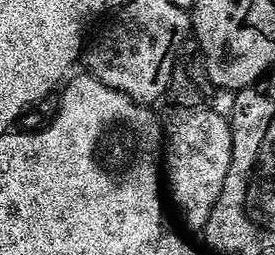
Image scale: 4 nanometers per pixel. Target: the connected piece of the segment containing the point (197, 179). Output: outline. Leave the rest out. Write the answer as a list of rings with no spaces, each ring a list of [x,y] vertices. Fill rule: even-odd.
[[[207,107],[174,111],[170,122],[164,125],[164,197],[168,202],[168,213],[175,217],[186,229],[201,230],[208,215],[224,187],[224,175],[232,159],[232,135],[230,122],[225,116],[213,113]]]

